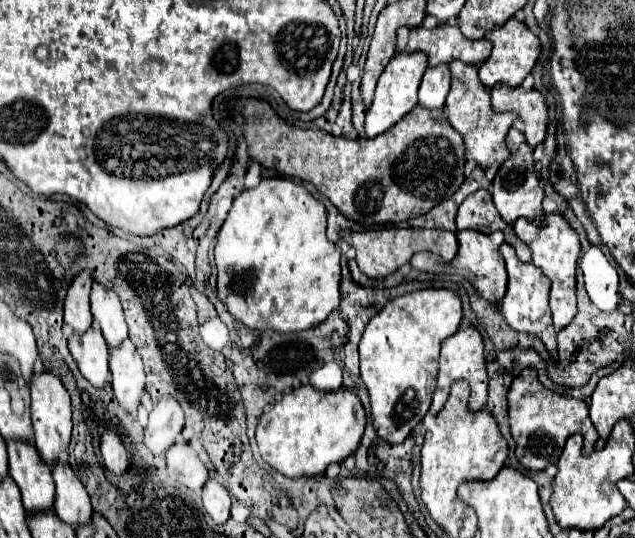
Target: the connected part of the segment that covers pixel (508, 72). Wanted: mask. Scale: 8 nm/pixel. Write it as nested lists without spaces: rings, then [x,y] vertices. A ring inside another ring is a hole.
[[[515,16],[509,18],[505,26],[487,32],[485,38],[493,42],[493,54],[479,68],[481,82],[487,88],[493,88],[499,82],[507,82],[509,86],[519,86],[525,80],[525,76],[531,72],[531,68],[535,66],[535,62],[541,54],[539,38],[529,30],[529,26],[525,22],[519,22]]]

